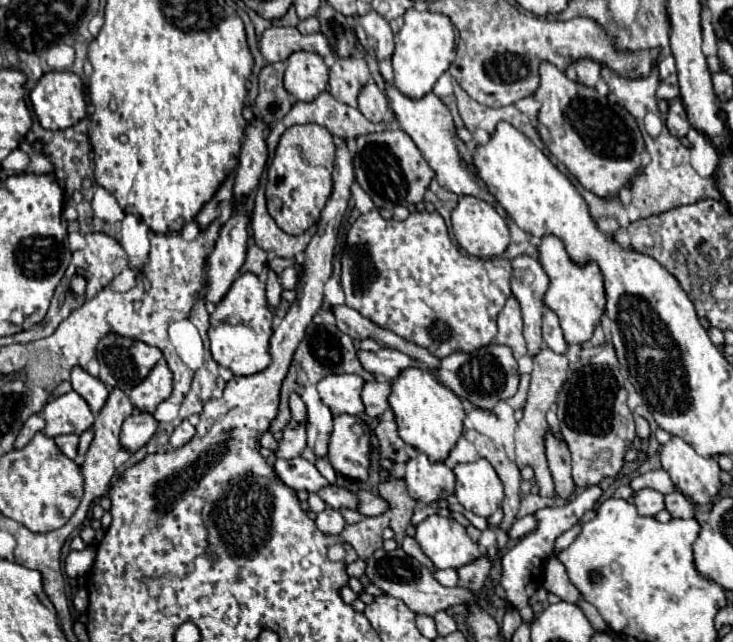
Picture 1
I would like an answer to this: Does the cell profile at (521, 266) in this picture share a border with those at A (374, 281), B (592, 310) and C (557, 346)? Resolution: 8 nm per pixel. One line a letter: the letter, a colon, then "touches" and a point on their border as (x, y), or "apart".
A: touches (511, 277)
B: touches (548, 282)
C: touches (541, 328)

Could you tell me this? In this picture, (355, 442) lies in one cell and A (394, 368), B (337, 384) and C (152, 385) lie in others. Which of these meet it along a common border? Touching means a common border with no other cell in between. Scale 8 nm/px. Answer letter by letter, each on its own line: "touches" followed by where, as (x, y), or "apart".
A: apart
B: touches (349, 414)
C: apart

